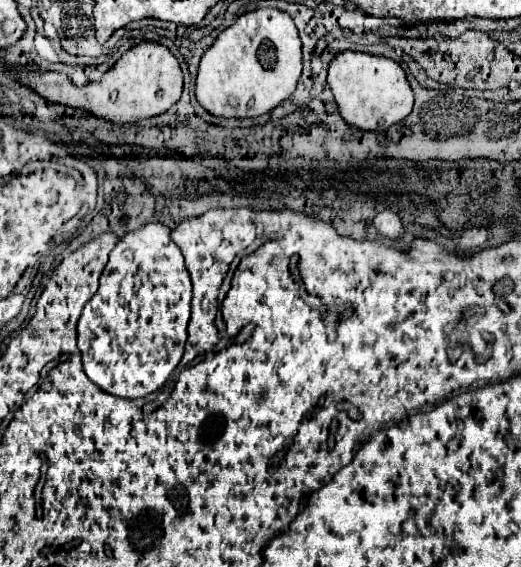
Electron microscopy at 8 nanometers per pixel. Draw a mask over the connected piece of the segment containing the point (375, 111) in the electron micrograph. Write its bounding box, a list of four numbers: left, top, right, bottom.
[328,52,414,130]

